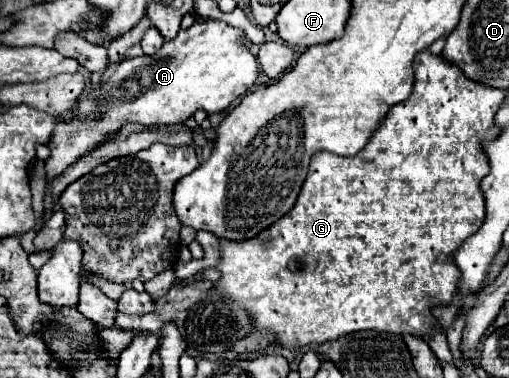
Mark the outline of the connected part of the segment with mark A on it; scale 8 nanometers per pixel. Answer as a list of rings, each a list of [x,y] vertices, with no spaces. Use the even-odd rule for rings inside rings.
[[[201,20],[195,22],[187,30],[179,30],[177,38],[165,42],[157,54],[153,56],[137,56],[137,58],[125,58],[115,72],[101,82],[101,88],[93,88],[87,84],[87,88],[81,92],[81,98],[77,100],[77,106],[73,108],[73,122],[57,126],[53,130],[53,138],[49,142],[51,158],[45,162],[47,180],[53,178],[53,174],[61,174],[69,162],[75,162],[81,158],[81,154],[87,154],[97,146],[97,142],[105,142],[105,138],[111,138],[121,130],[127,122],[137,124],[177,124],[185,122],[189,116],[195,114],[195,110],[203,108],[207,114],[223,112],[227,110],[241,94],[245,94],[259,76],[259,66],[255,60],[255,54],[251,48],[243,42],[245,32],[243,28],[233,28],[223,20]]]

